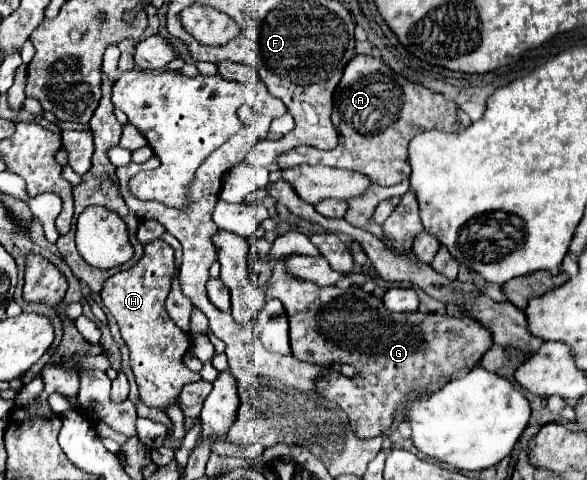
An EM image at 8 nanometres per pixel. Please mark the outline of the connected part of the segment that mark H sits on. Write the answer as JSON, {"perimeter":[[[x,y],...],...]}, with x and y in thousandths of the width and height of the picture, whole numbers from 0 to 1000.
{"perimeter":[[[267,498],[247,510],[247,531],[230,556],[189,573],[172,606],[175,635],[196,660],[210,710],[220,723],[223,769],[237,802],[237,827],[247,844],[264,852],[298,840],[312,802],[342,794],[339,777],[329,777],[312,760],[312,744],[325,723],[325,702],[288,665],[281,644],[295,565],[295,519],[281,502]]]}

